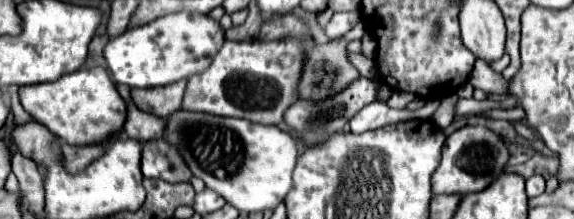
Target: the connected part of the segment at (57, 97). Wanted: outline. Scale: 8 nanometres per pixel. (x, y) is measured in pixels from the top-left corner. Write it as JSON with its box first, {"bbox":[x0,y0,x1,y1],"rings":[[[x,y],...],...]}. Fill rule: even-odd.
{"bbox":[19,68,127,144],"rings":[[[81,68],[71,74],[63,74],[57,84],[33,84],[21,86],[19,98],[23,108],[39,122],[43,122],[55,136],[67,144],[97,144],[111,132],[123,128],[127,106],[117,92],[115,82],[107,74],[107,68]]]}

